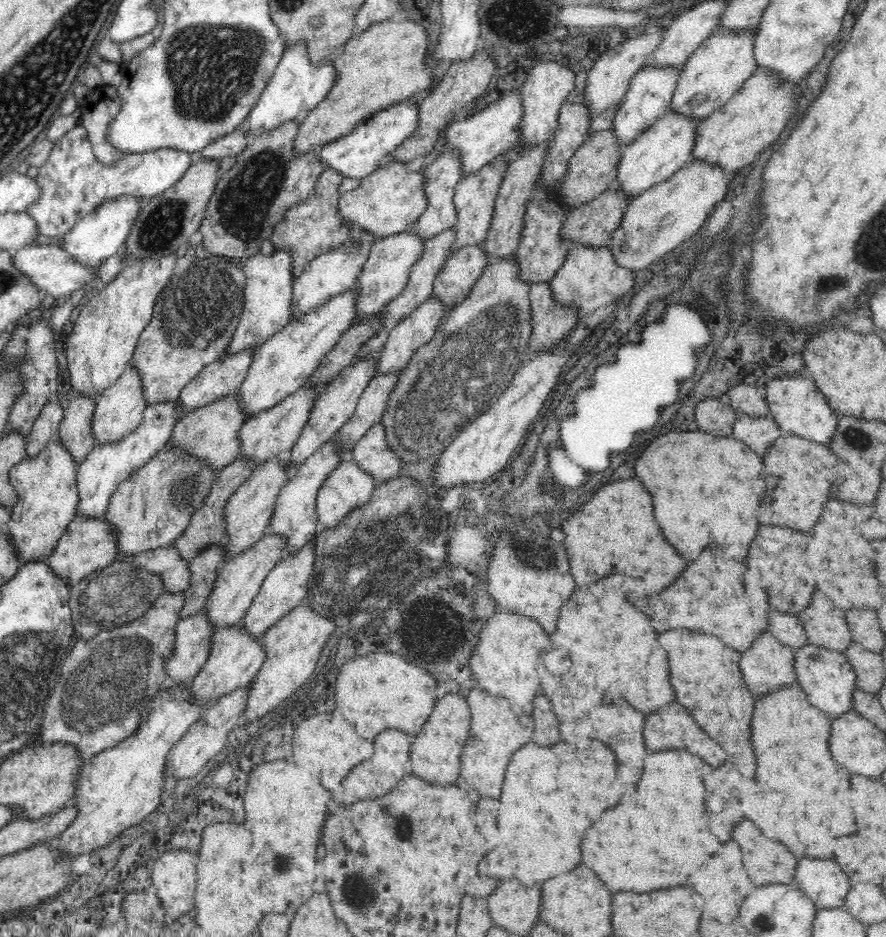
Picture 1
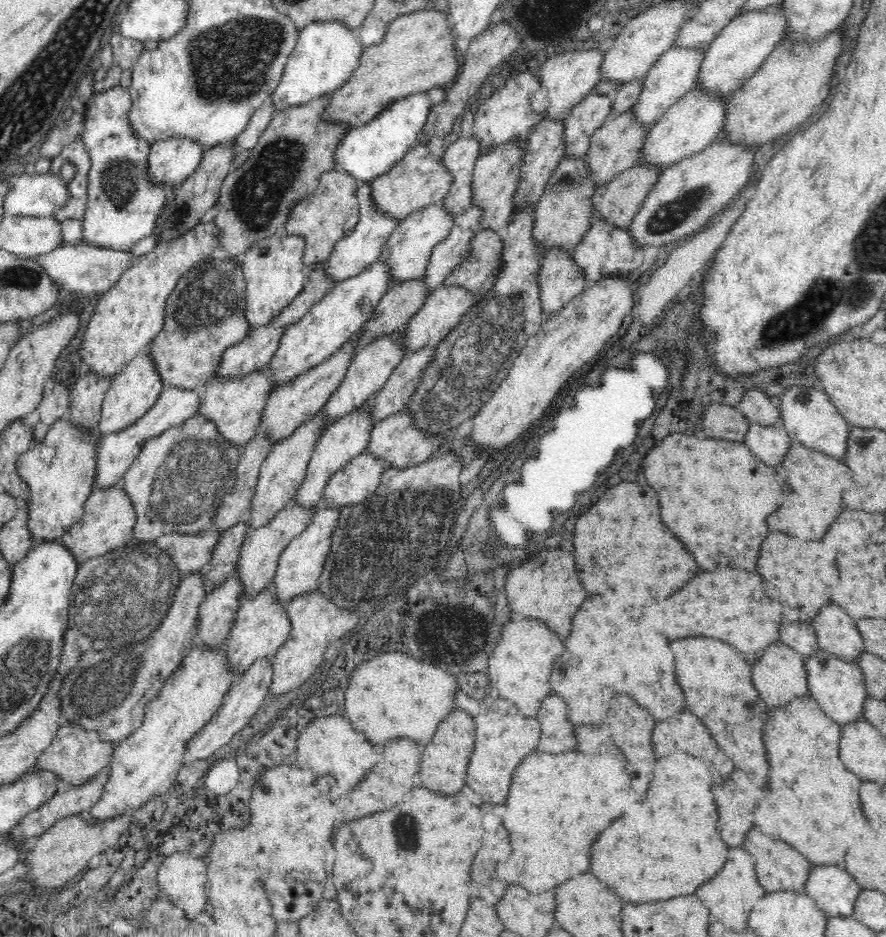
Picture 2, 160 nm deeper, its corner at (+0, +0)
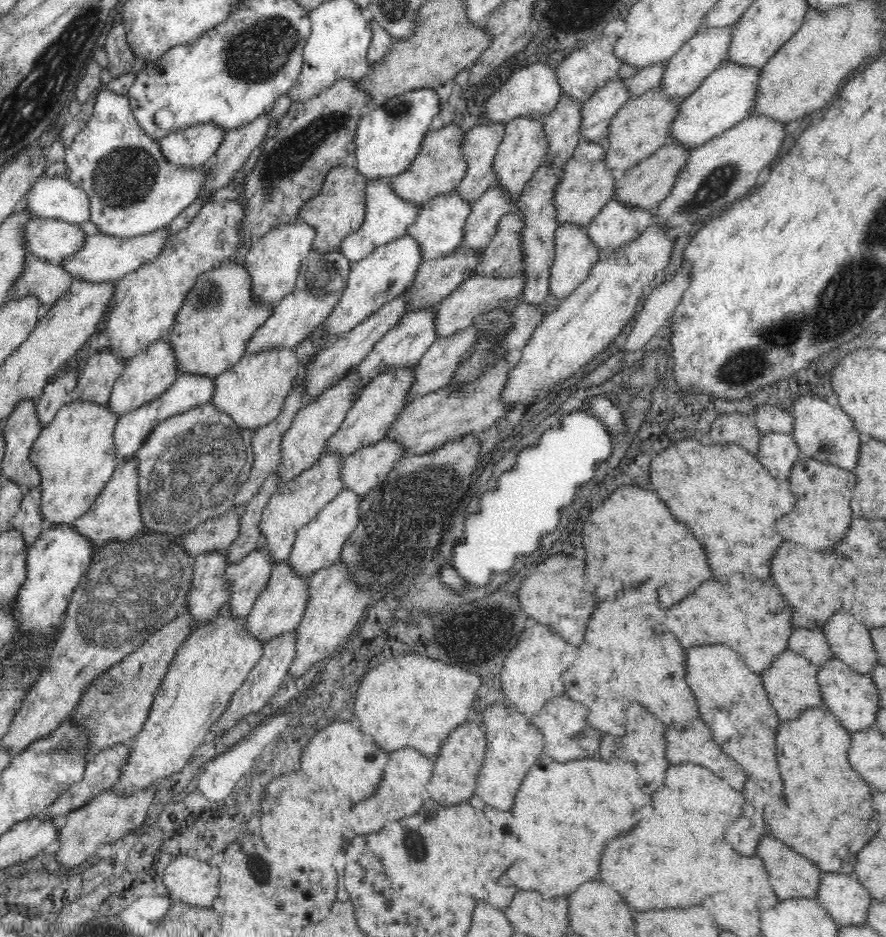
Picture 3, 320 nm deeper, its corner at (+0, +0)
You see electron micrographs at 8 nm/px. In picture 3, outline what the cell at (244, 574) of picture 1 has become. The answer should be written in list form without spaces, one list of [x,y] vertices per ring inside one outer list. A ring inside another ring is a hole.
[[[323,454],[321,458],[306,471],[300,472],[291,482],[284,484],[279,495],[274,495],[263,509],[259,524],[262,544],[273,556],[276,565],[287,560],[292,552],[296,533],[308,524],[321,510],[345,488],[341,480],[341,468],[344,456],[339,454]]]

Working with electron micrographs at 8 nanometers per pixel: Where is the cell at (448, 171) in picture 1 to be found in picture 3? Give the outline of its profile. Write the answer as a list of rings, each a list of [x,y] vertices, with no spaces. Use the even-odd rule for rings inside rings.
[[[481,124],[471,126],[465,131],[465,141],[461,145],[462,154],[465,156],[467,169],[464,178],[455,188],[455,192],[467,202],[478,200],[484,192],[491,189],[497,180],[497,175],[493,172],[493,160],[495,159],[497,148],[504,138],[505,124]]]

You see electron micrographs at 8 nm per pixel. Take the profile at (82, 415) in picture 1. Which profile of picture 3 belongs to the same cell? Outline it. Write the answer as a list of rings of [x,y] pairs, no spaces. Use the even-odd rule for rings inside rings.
[[[107,346],[100,348],[98,354],[92,355],[87,359],[84,369],[79,373],[75,388],[76,397],[78,399],[87,398],[100,404],[109,402],[114,383],[123,373],[125,364],[126,359],[122,359],[115,352],[109,351]]]

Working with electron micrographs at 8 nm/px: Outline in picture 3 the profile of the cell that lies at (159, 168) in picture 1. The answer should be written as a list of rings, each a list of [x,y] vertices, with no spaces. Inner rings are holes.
[[[194,123],[159,139],[162,154],[176,167],[200,167],[212,161],[227,130],[214,123]]]

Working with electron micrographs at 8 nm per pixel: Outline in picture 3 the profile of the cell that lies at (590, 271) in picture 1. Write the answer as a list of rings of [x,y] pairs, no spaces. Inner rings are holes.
[[[612,198],[587,224],[586,231],[594,246],[604,255],[634,242],[650,222],[654,222],[652,211],[625,206],[618,198]]]

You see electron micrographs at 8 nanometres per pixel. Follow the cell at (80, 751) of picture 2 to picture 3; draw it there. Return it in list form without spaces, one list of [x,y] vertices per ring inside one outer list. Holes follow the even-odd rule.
[[[186,610],[170,624],[164,624],[164,628],[153,632],[136,652],[123,658],[118,666],[109,668],[84,692],[73,712],[73,726],[80,726],[89,735],[88,756],[115,744],[128,742],[140,732],[144,721],[148,719],[153,697],[168,672],[169,664],[172,664],[178,649],[192,630],[192,616]]]

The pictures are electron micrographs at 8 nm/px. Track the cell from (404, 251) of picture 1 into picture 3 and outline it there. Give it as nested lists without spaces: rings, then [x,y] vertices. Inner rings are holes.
[[[451,191],[435,196],[420,206],[420,212],[409,225],[406,234],[417,240],[425,261],[442,258],[463,244],[466,221],[472,210],[471,204],[472,202],[467,202],[455,191]]]

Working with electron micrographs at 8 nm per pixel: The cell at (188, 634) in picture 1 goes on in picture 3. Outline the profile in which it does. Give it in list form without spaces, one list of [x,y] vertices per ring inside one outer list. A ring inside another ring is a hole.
[[[258,546],[243,559],[230,563],[225,573],[225,582],[229,583],[227,606],[233,618],[249,614],[256,597],[268,586],[274,565],[273,556],[264,546]]]

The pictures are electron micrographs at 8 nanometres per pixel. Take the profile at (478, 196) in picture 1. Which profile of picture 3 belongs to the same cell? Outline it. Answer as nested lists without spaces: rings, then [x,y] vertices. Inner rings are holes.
[[[518,118],[505,124],[504,138],[493,160],[493,172],[497,175],[495,185],[500,186],[509,198],[518,199],[525,184],[546,158],[546,138],[542,119]]]

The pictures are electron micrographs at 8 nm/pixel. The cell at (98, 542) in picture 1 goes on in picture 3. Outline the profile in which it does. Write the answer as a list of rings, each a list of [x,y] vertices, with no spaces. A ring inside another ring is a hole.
[[[137,455],[132,459],[120,461],[112,478],[104,485],[103,492],[93,502],[93,506],[72,522],[75,529],[96,547],[118,540],[132,539],[145,532],[141,517],[140,494],[138,492],[139,475],[137,473]]]

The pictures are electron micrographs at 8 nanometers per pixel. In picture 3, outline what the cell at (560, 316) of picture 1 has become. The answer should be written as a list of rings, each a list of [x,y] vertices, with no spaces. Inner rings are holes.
[[[559,223],[555,232],[555,252],[549,276],[549,290],[555,298],[567,297],[575,288],[586,280],[596,263],[600,262],[603,254],[594,246],[586,231],[586,226],[574,223]]]

